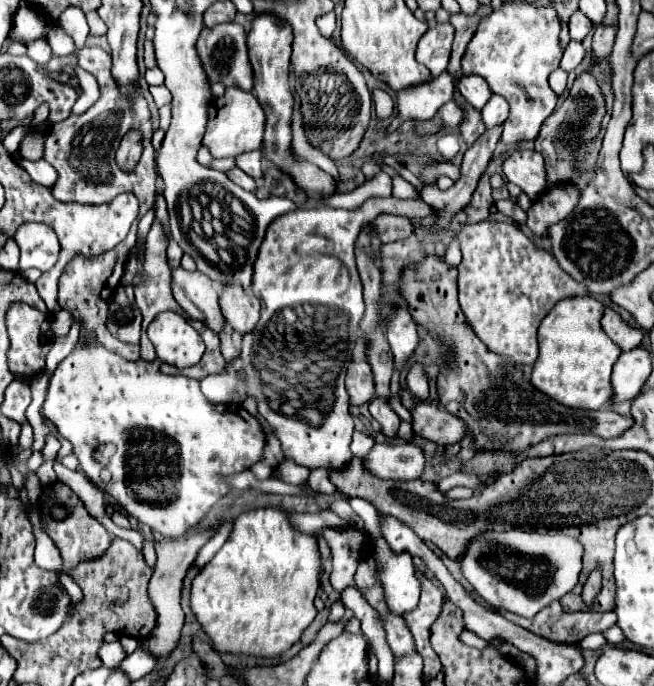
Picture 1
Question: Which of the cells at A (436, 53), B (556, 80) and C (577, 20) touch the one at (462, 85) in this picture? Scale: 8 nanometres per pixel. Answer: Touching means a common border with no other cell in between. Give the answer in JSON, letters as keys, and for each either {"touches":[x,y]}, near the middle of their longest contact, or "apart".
{"A":"apart","B":"apart","C":"apart"}

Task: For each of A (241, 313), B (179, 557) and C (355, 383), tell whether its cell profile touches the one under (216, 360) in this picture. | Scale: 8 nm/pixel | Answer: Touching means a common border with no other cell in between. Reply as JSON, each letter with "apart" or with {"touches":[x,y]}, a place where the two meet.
{"A":"apart","B":"apart","C":"apart"}

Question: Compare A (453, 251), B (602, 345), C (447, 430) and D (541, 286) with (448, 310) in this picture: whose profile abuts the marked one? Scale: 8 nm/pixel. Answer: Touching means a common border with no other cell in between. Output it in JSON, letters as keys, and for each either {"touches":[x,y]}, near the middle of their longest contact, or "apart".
{"A":{"touches":[449,263]},"B":{"touches":[562,403]},"C":{"touches":[455,415]},"D":{"touches":[472,328]}}

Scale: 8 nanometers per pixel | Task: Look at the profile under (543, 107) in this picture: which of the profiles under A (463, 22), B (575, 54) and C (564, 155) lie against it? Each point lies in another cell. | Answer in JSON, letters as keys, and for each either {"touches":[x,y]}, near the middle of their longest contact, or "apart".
{"A":{"touches":[469,41]},"B":{"touches":[561,57]},"C":{"touches":[542,124]}}

